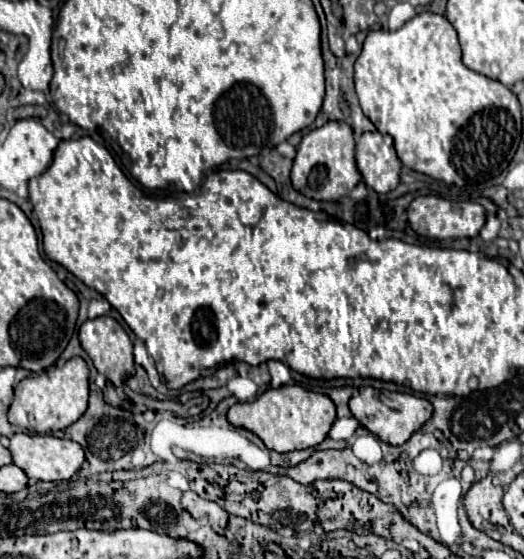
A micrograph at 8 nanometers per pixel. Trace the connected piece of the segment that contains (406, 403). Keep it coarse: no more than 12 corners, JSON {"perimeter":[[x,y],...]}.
{"perimeter":[[365,387],[349,409],[383,443],[403,445],[429,419],[423,397]]}

